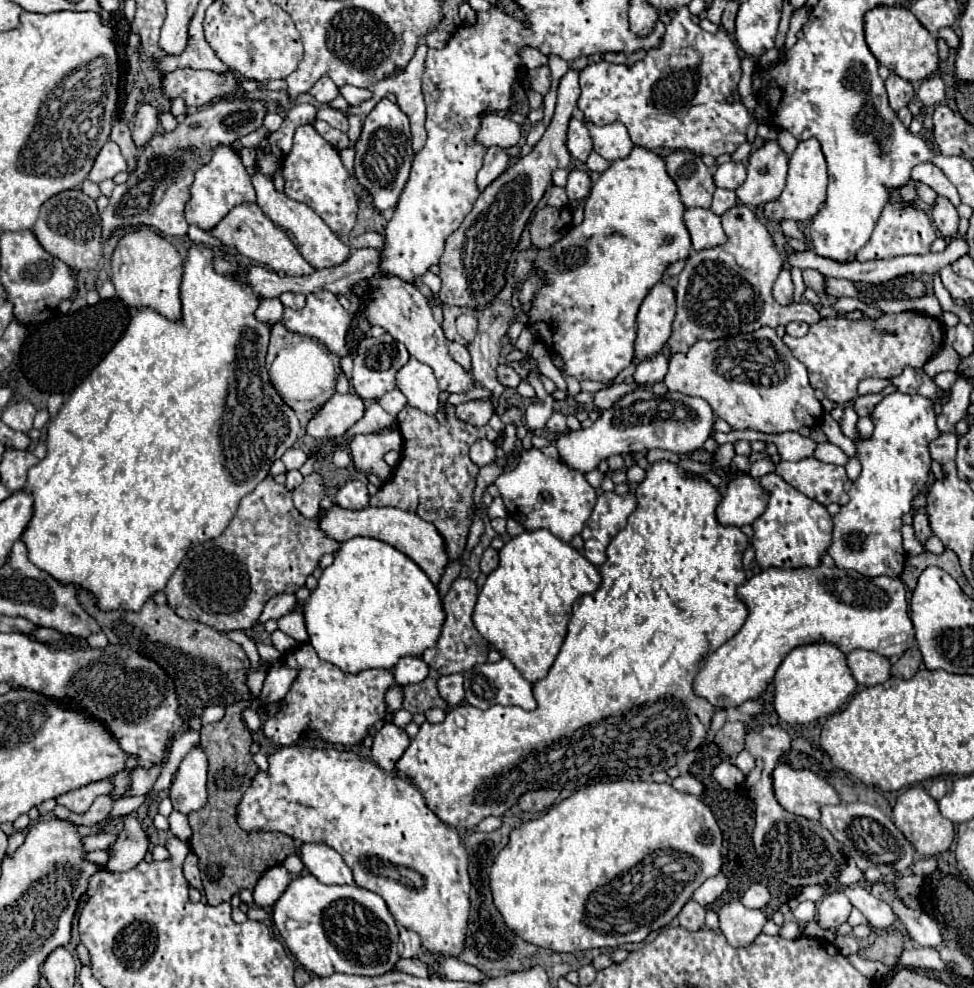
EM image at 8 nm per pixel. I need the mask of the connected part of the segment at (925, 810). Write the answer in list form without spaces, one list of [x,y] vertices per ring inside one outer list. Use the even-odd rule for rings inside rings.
[[[912,786],[898,796],[894,804],[894,824],[920,856],[938,856],[946,852],[954,840],[954,824],[940,814],[938,802],[930,798],[922,786]]]

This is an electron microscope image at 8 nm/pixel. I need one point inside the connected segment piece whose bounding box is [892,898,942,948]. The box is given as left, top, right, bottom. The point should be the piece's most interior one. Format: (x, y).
(924, 929)

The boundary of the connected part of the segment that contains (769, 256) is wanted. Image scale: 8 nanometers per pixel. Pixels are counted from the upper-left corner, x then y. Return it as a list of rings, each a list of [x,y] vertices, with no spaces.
[[[736,204],[722,216],[722,228],[728,240],[716,248],[690,252],[686,268],[676,282],[676,318],[674,334],[668,340],[672,354],[686,352],[698,340],[716,340],[740,332],[754,332],[760,326],[786,326],[792,320],[816,324],[822,320],[812,304],[780,306],[772,298],[772,284],[778,278],[784,260],[752,208]]]

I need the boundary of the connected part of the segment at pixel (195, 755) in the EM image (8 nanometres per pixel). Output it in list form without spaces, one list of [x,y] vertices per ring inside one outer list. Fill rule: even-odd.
[[[196,746],[186,754],[186,758],[180,762],[180,768],[174,774],[170,786],[170,800],[174,804],[174,810],[190,814],[206,804],[206,776],[206,754],[202,754],[202,748]]]

